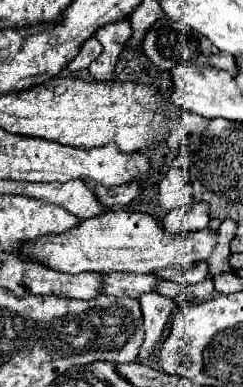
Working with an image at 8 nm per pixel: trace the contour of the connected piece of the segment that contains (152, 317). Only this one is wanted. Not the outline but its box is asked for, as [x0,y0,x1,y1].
[139,291,175,361]

